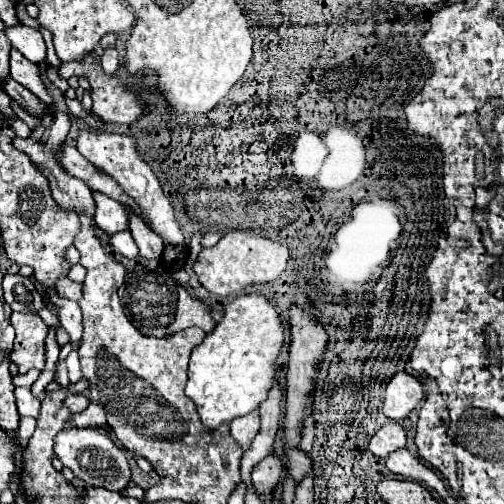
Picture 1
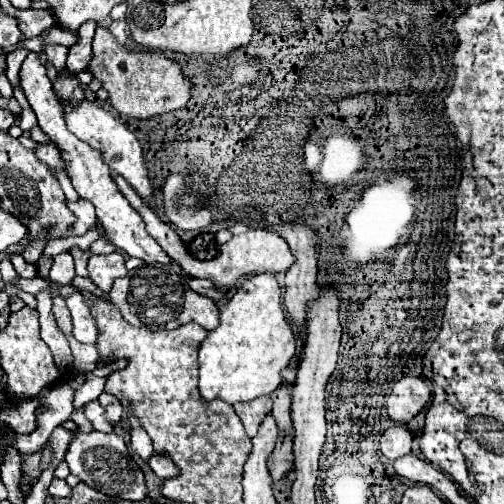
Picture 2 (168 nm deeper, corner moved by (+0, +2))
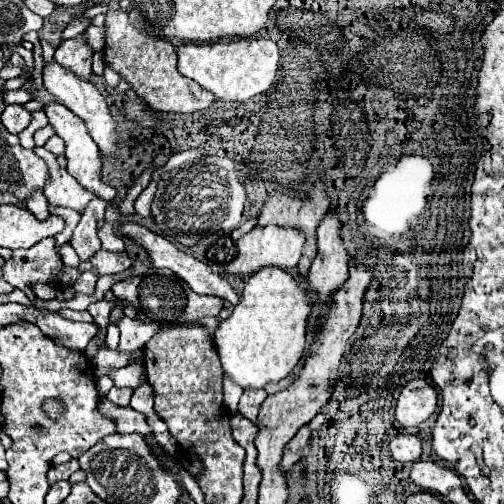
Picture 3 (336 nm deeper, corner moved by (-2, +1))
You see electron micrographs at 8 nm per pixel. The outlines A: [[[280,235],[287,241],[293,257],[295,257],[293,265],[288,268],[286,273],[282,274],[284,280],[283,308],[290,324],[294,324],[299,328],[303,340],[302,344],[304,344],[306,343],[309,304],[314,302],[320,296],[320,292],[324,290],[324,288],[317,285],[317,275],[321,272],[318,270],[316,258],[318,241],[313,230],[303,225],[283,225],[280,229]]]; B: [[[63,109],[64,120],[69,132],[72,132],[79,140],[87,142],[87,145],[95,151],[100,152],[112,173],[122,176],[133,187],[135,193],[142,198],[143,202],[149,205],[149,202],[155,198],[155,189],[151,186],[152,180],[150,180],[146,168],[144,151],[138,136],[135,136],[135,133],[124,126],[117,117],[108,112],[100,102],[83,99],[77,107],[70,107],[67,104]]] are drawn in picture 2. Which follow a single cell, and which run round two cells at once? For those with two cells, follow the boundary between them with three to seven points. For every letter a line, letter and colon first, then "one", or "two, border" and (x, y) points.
A: one
B: one

